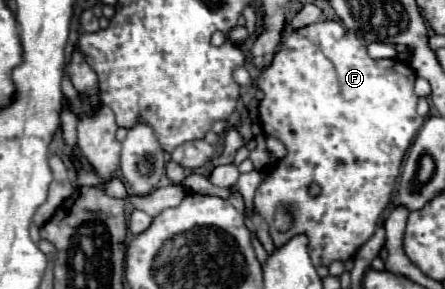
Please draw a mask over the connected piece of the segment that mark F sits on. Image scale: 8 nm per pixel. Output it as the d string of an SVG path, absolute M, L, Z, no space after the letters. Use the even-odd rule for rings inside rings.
M314 22L306 28L300 28L300 30L294 30L290 36L284 38L284 48L280 48L280 52L276 54L276 60L272 60L272 68L268 68L268 72L264 72L264 76L258 76L258 88L264 92L264 98L260 102L260 118L262 118L262 130L268 134L268 136L274 136L278 140L284 142L286 150L288 150L288 156L284 160L278 160L270 170L268 170L268 176L266 180L260 184L260 188L256 190L256 196L254 196L254 210L270 224L270 234L272 234L272 240L274 244L284 244L284 240L288 240L288 236L294 236L296 232L304 232L310 240L308 248L310 248L310 256L312 256L312 262L316 266L328 266L330 262L334 260L348 260L350 256L354 256L358 252L358 248L368 242L368 238L376 232L376 222L380 218L380 214L384 212L384 208L388 206L390 202L390 196L392 196L392 182L398 178L400 174L400 166L402 166L402 160L404 160L404 154L406 150L410 148L412 140L416 138L416 132L422 128L424 124L424 118L416 114L416 102L418 102L418 96L414 94L414 82L416 82L416 74L412 72L412 66L404 60L374 60L368 56L366 52L366 44L354 34L354 32L348 32L340 22ZM316 182L322 192L318 198L312 198L308 194L308 186ZM278 210L286 210L290 216L292 216L292 226L290 230L286 232L278 232L278 228L274 226L274 214Z

